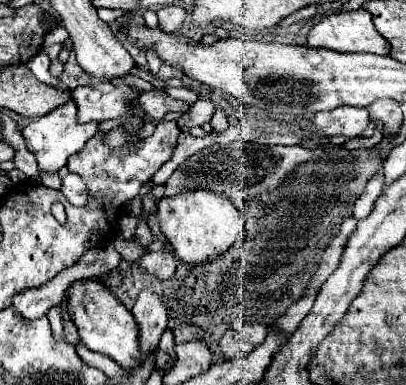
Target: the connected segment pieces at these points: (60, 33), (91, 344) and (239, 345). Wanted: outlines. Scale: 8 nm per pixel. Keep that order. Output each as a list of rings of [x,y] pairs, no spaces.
[[[59,27],[61,28],[56,28],[46,35],[42,48],[49,47],[53,44],[63,44],[66,41],[66,39],[69,37],[69,34],[64,27]]]
[[[80,279],[66,289],[66,299],[70,299],[70,319],[78,329],[80,341],[96,353],[108,355],[124,369],[134,369],[142,363],[142,353],[138,351],[138,329],[132,313],[104,287],[98,279]]]
[[[228,329],[228,331],[222,335],[222,339],[220,339],[220,351],[222,351],[222,355],[224,355],[226,359],[244,357],[244,355],[248,355],[252,349],[254,349],[254,347],[252,347],[250,343],[246,343],[246,341],[242,341],[242,339],[236,337],[234,329]]]

